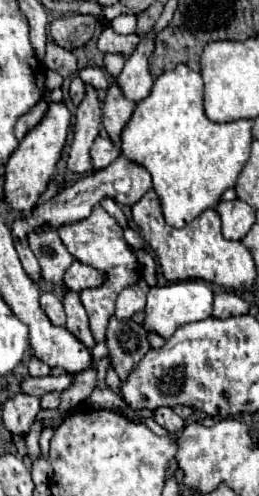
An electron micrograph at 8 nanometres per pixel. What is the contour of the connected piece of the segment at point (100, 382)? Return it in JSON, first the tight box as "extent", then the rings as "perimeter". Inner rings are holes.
{"extent":[95,355,111,389],"perimeter":[[[109,355],[103,357],[103,359],[99,359],[99,361],[95,361],[95,369],[97,369],[97,389],[107,389],[105,379],[107,379],[109,365],[111,365],[111,357]]]}

